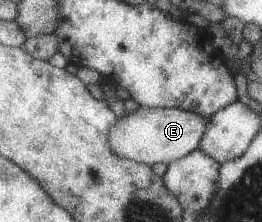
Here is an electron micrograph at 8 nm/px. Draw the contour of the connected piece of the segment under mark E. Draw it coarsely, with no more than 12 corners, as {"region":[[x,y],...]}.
{"region":[[176,107],[126,113],[108,140],[122,158],[169,165],[199,148],[208,119]]}

